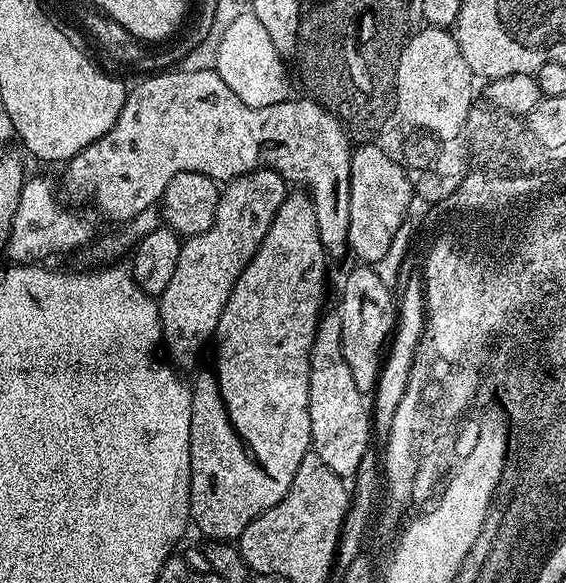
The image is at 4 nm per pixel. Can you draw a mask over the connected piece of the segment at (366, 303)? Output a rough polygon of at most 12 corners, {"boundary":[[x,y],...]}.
{"boundary":[[369,264],[345,278],[341,343],[355,388],[374,393],[395,294]]}

